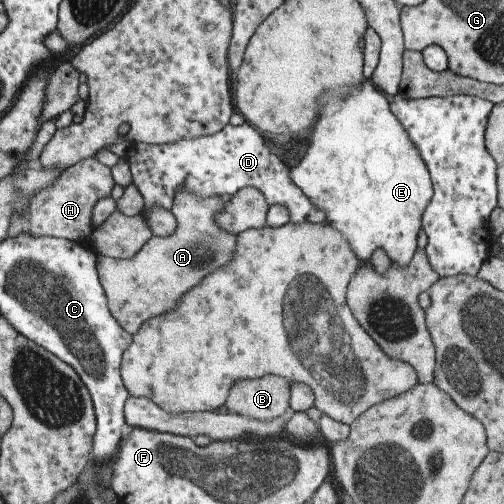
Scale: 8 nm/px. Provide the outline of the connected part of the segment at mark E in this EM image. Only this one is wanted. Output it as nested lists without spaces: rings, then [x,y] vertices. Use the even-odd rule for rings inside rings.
[[[365,80],[352,94],[345,97],[338,97],[338,105],[340,110],[335,114],[318,118],[314,128],[310,131],[310,136],[308,136],[301,146],[302,158],[291,166],[290,180],[292,180],[292,184],[300,188],[301,192],[304,192],[305,196],[308,196],[308,200],[312,200],[312,204],[316,204],[316,208],[320,208],[320,210],[328,216],[330,226],[338,230],[338,232],[352,244],[356,256],[358,256],[359,260],[362,260],[362,263],[370,263],[372,254],[378,250],[378,248],[382,248],[382,250],[388,254],[391,262],[402,265],[410,264],[410,260],[412,256],[414,256],[416,248],[418,248],[417,240],[418,234],[420,234],[424,210],[426,210],[426,206],[428,206],[428,202],[432,200],[433,196],[433,185],[426,164],[424,164],[418,148],[412,144],[412,140],[409,140],[408,134],[405,132],[402,124],[400,124],[396,116],[390,112],[390,99],[384,93],[380,92],[371,81]]]

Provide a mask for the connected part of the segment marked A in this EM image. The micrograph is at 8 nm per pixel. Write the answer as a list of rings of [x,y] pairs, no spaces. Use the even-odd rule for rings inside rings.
[[[178,188],[171,209],[176,220],[176,232],[171,236],[156,237],[128,260],[97,256],[97,274],[106,294],[112,316],[123,330],[134,335],[142,324],[166,312],[172,312],[204,278],[218,268],[224,268],[236,250],[238,236],[222,230],[216,216],[224,212],[230,196],[196,196],[186,188]]]

